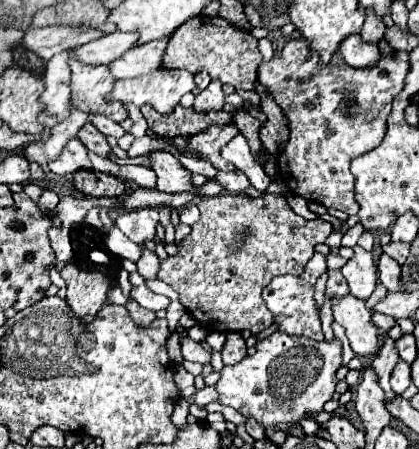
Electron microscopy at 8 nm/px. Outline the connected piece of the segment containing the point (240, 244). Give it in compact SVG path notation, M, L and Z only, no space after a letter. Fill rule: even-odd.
M221 193L201 199L199 211L201 219L179 243L177 255L161 259L157 279L179 293L181 305L207 331L249 329L257 335L273 323L273 313L261 299L263 287L277 275L301 275L315 253L315 245L325 243L333 225L299 217L287 199L275 193L257 199Z

